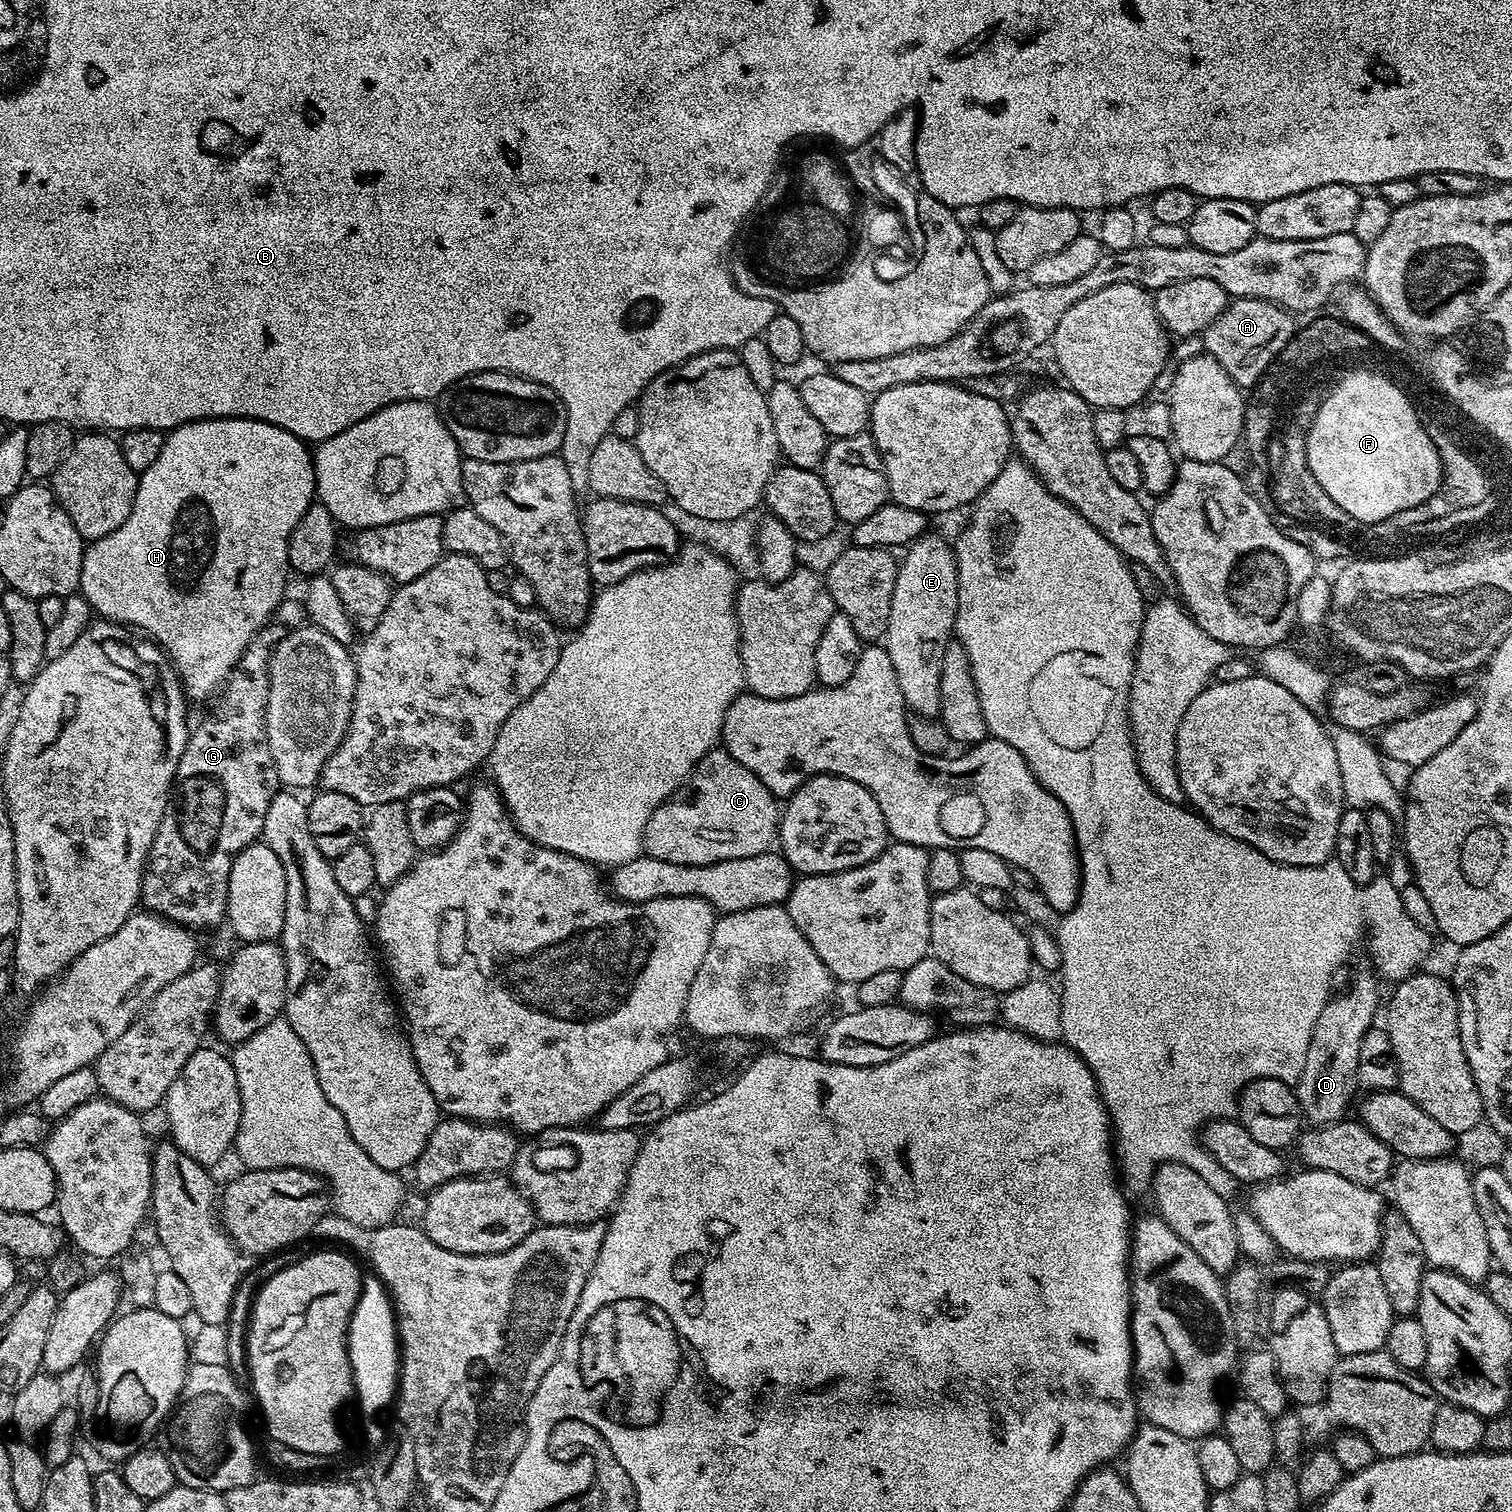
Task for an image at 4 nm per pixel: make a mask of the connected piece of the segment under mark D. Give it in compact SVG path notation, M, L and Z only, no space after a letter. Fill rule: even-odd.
M1356 972L1346 990L1339 993L1341 996L1333 995L1322 1014L1318 1014L1318 1022L1314 1022L1314 1034L1310 1034L1310 1046L1306 1050L1306 1066L1302 1066L1302 1074L1294 1085L1303 1119L1307 1123L1309 1120L1309 1125L1323 1126L1345 1119L1347 1112L1344 1111L1352 1095L1358 1092L1358 1050L1362 1050L1364 1035L1377 1023L1376 1007L1382 1004L1381 985L1377 977L1368 972Z

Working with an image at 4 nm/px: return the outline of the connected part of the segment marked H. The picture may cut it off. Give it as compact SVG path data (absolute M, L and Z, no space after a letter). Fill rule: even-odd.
M231 416L179 424L165 435L162 454L158 454L158 459L146 471L139 473L130 518L126 518L126 522L118 526L118 530L106 534L106 538L93 540L85 547L79 595L82 594L88 599L88 604L97 612L97 617L131 626L155 640L176 667L176 673L180 675L180 682L189 701L204 700L212 691L215 693L223 685L238 658L242 658L256 631L275 617L276 607L285 600L284 587L288 584L288 576L290 577L288 543L294 526L298 526L302 514L306 514L306 510L317 499L312 458L313 453L305 441L290 434L290 430L282 430L282 426L274 426L270 422Z

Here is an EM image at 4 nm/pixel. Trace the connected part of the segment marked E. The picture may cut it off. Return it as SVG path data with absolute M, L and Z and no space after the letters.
M925 534L915 540L903 553L896 569L896 585L894 586L894 598L890 602L890 622L882 641L884 647L890 654L890 662L894 662L894 674L898 674L898 690L902 690L905 709L909 713L916 713L920 716L939 717L940 714L940 679L942 678L942 654L948 644L953 643L954 629L956 626L956 615L958 614L958 570L956 569L956 554L951 543L948 544L940 536Z

